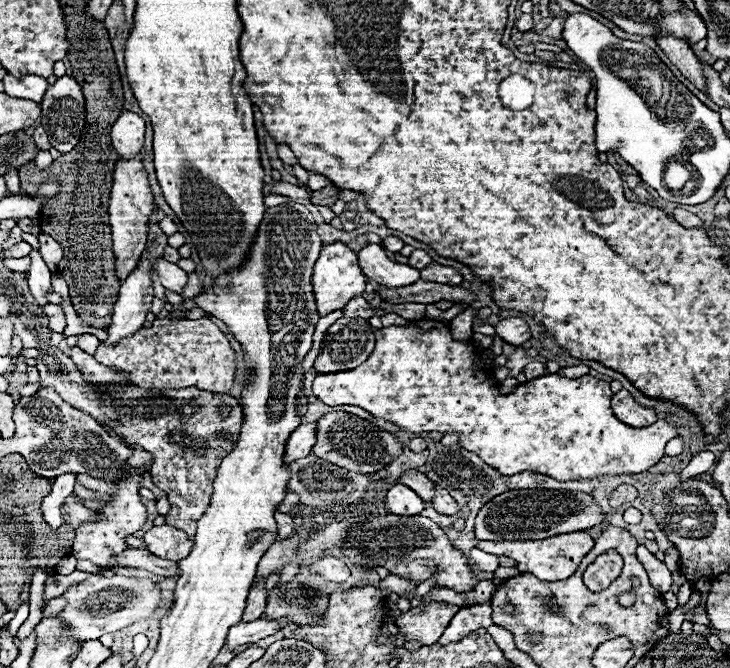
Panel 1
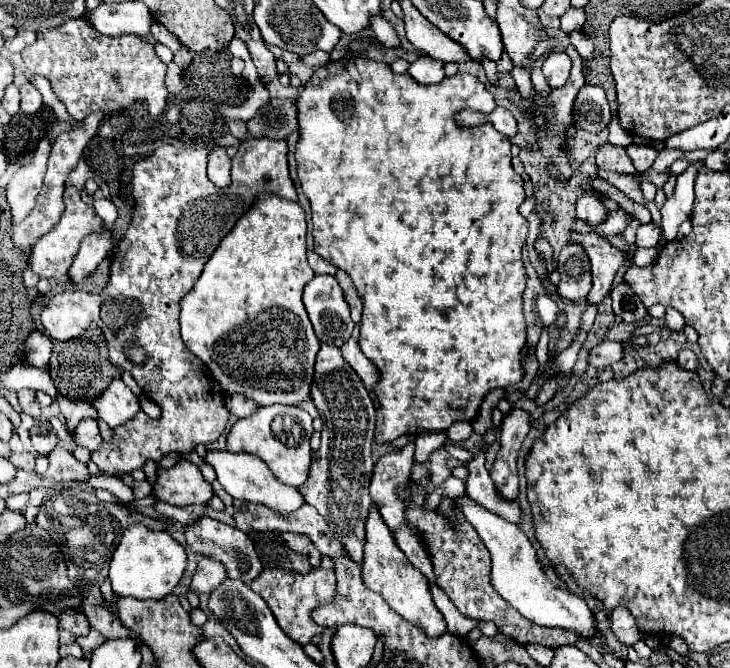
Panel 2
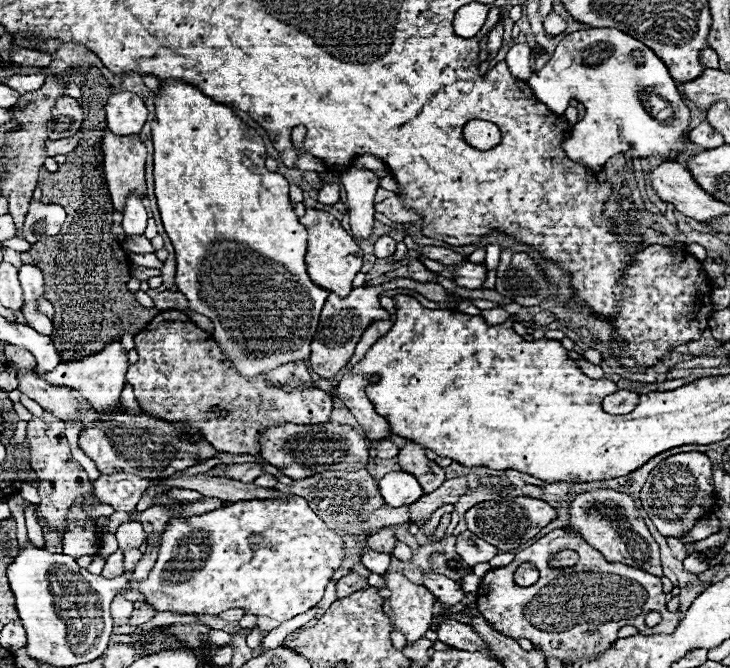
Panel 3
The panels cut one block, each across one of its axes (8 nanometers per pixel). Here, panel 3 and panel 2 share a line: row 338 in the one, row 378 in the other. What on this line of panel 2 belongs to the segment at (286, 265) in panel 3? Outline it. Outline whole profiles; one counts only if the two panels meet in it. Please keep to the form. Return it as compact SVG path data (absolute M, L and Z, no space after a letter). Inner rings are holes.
M260 194L260 198L256 198L244 216L240 216L212 258L206 262L198 282L194 284L194 290L182 298L180 326L186 348L204 360L214 380L228 394L244 394L256 400L260 406L296 406L308 400L314 378L314 358L320 350L320 342L314 336L302 304L304 284L312 278L314 272L306 260L306 220L302 206L276 194ZM242 354L252 356L252 368L246 368L246 362L242 362L240 368L228 370L222 362L228 356L240 358Z

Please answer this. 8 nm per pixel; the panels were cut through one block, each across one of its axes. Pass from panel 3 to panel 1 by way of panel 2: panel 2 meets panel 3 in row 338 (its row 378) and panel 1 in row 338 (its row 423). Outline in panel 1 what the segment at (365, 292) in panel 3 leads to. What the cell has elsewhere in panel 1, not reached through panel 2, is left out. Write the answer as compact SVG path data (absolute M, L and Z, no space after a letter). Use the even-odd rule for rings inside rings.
M342 316L324 334L320 356L314 362L318 374L342 372L360 366L374 350L374 328L364 318Z

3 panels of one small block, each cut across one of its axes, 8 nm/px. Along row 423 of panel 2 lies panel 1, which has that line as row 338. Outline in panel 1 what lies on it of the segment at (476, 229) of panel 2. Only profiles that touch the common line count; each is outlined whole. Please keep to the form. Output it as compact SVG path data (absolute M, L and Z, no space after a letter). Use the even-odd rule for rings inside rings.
M412 320L406 326L390 326L376 330L376 348L362 362L362 366L346 372L318 374L312 390L318 400L328 406L360 406L376 418L396 424L404 432L442 432L460 434L458 444L478 454L488 466L496 468L502 476L520 472L536 472L560 482L586 480L598 476L638 474L654 466L664 456L664 446L678 436L672 422L658 420L646 428L632 428L620 422L610 408L610 384L594 376L564 378L560 374L546 374L516 386L510 394L500 394L492 370L474 342L458 342L452 338L450 322L442 320Z

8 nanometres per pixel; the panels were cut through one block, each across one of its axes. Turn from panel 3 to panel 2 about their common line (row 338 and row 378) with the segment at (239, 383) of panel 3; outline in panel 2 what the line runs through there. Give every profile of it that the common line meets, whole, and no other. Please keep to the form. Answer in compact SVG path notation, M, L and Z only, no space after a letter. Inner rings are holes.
M246 138L232 158L230 188L214 188L214 184L210 184L208 154L206 148L180 149L166 144L134 164L134 216L116 246L116 256L112 252L110 280L100 296L102 300L128 302L136 306L138 312L126 318L126 324L118 332L106 326L104 336L108 350L114 354L124 354L130 342L148 352L146 364L132 364L130 374L144 394L160 406L162 414L158 420L152 420L140 410L126 424L112 428L112 442L102 442L92 450L90 460L108 476L130 476L132 470L140 470L146 460L160 462L168 452L188 454L198 444L218 440L228 426L230 412L224 402L226 392L214 382L206 364L188 352L180 338L180 300L194 288L220 240L254 204L258 194L278 194L288 200L298 200L298 196L288 174L286 140ZM240 182L252 182L252 186Z

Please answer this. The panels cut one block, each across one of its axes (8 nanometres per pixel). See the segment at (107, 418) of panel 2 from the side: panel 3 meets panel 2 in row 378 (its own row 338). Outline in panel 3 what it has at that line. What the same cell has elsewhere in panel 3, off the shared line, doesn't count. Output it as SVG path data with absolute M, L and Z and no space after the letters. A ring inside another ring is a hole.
M114 338L114 342L110 342L110 346L104 346L100 352L96 352L92 356L84 356L80 360L60 362L52 372L40 374L40 376L52 386L64 384L64 386L78 390L82 394L82 398L88 402L88 406L92 406L94 412L106 414L106 412L114 410L120 400L120 392L126 384L126 380L124 380L126 370L128 370L128 352L122 348L120 338Z

